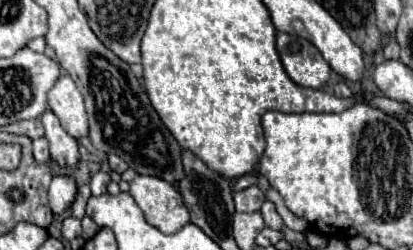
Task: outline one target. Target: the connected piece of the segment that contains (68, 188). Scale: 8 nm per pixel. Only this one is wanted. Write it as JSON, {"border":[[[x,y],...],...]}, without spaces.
{"border":[[[54,177],[50,191],[48,191],[48,199],[50,199],[50,209],[58,215],[64,213],[66,209],[72,207],[72,201],[76,199],[76,183],[72,177]]]}

